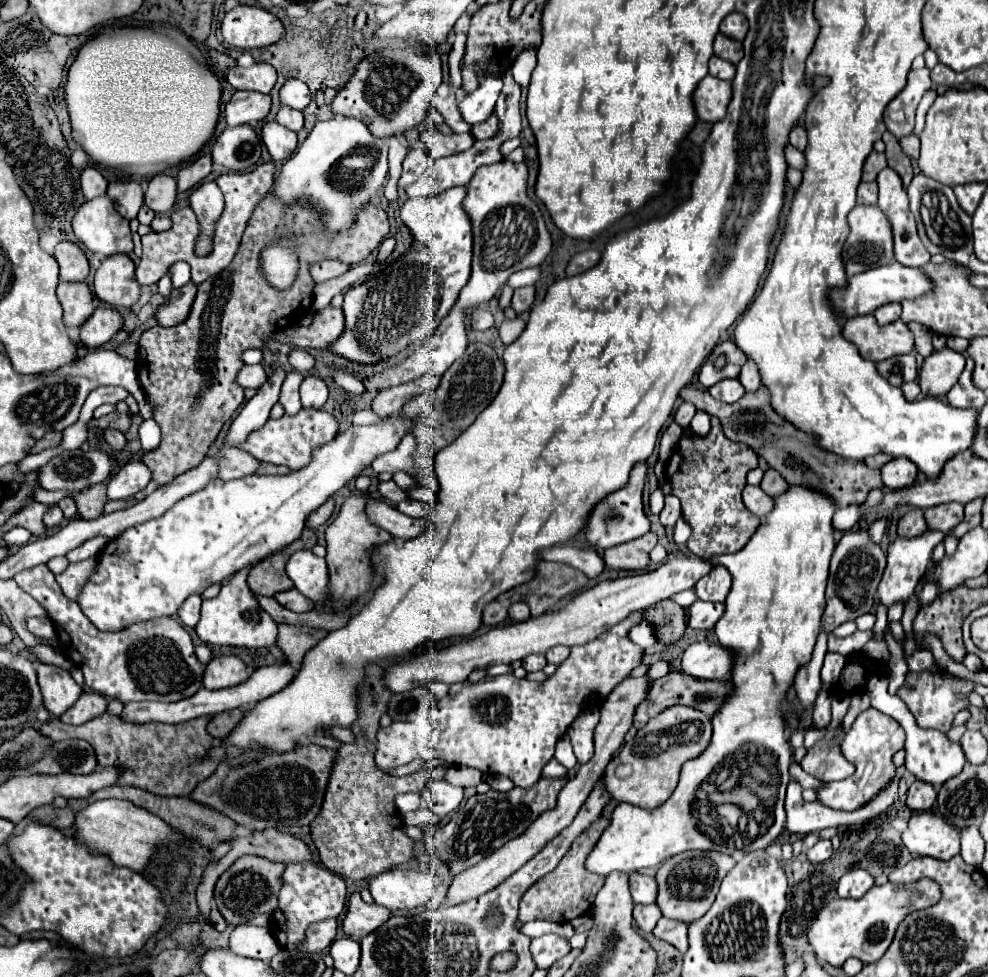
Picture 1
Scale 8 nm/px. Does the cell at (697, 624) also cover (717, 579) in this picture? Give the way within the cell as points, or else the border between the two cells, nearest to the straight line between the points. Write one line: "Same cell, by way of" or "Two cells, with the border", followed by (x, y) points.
Two cells, with the border (699, 599), (703, 601), (725, 603)

